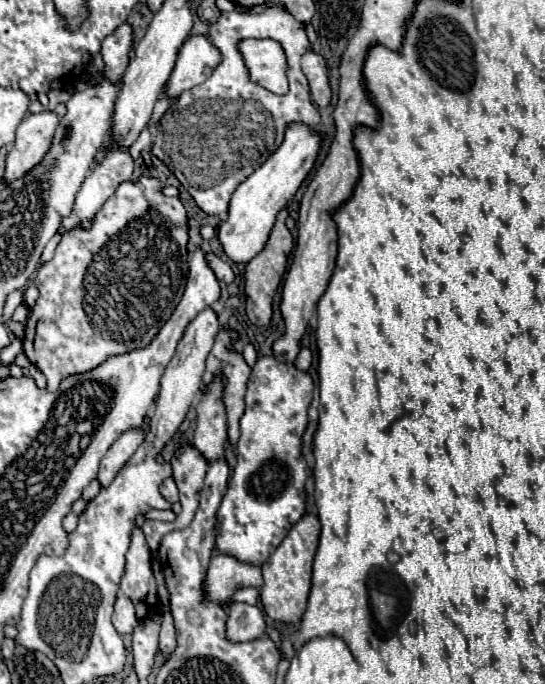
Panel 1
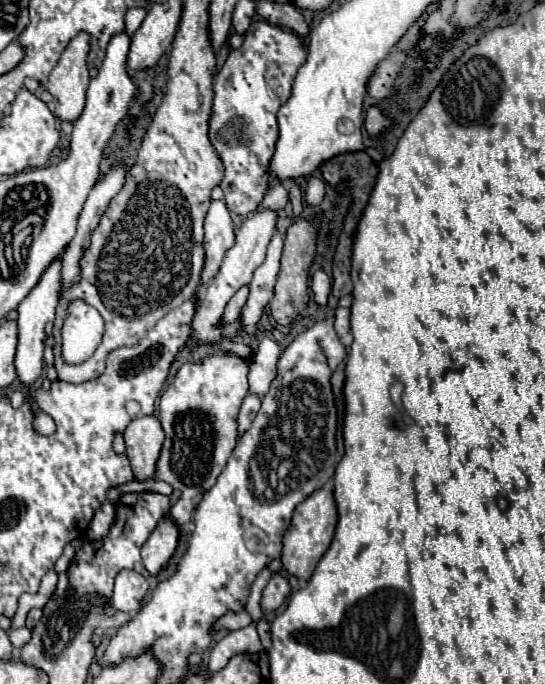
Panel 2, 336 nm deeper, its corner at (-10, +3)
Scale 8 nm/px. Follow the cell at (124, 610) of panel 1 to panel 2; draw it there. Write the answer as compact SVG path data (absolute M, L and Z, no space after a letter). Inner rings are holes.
M121 570L115 576L115 588L111 596L111 604L115 610L123 610L127 614L135 614L141 608L141 600L149 590L147 580L135 570Z

